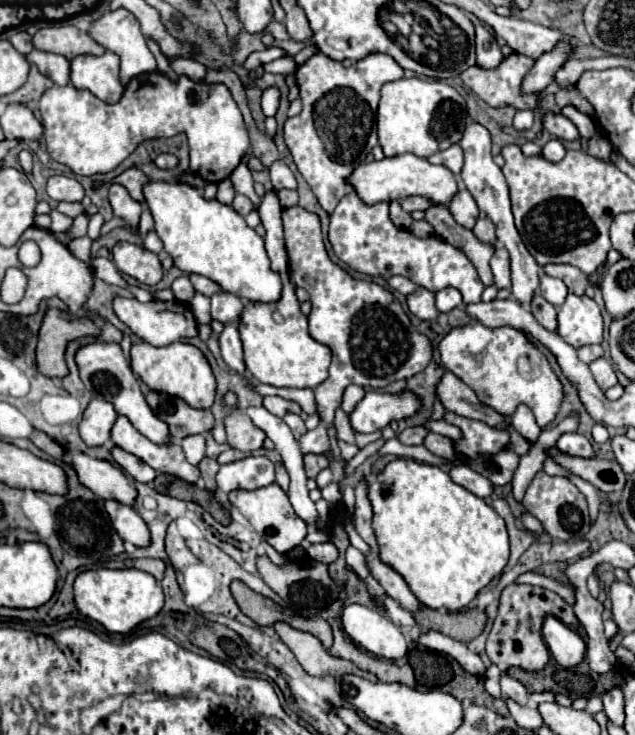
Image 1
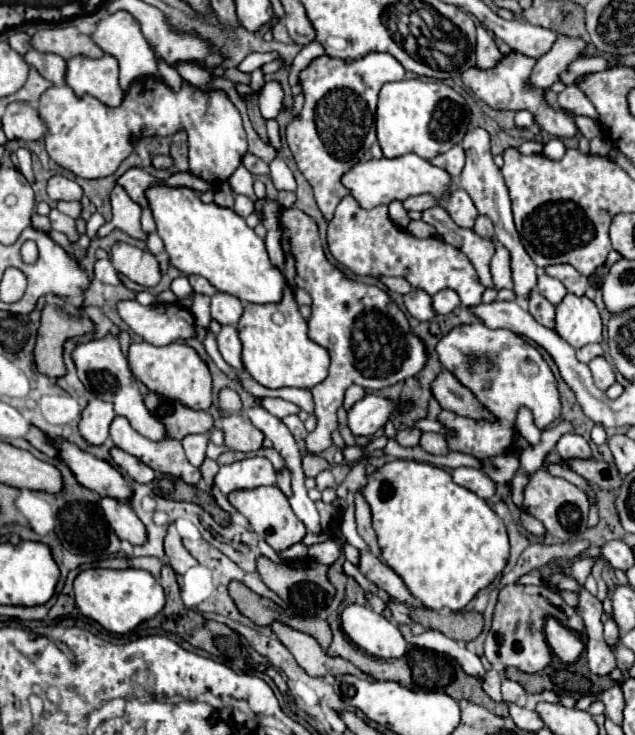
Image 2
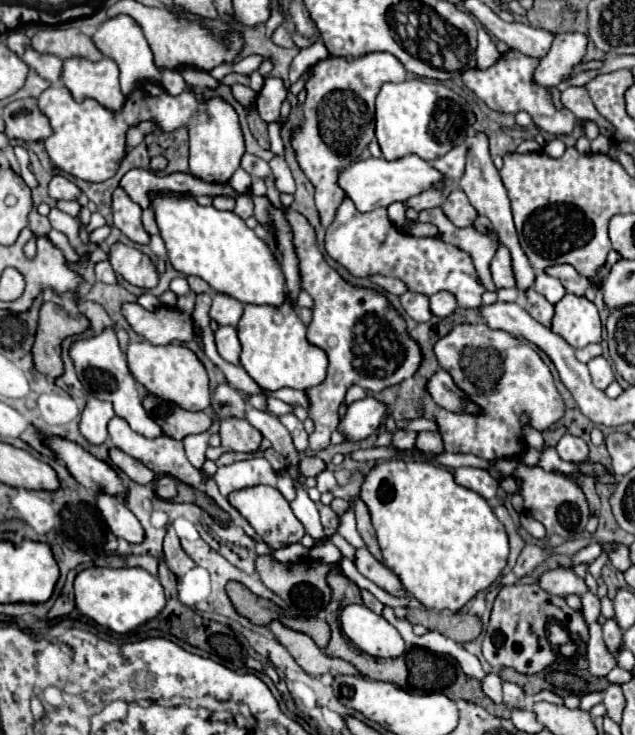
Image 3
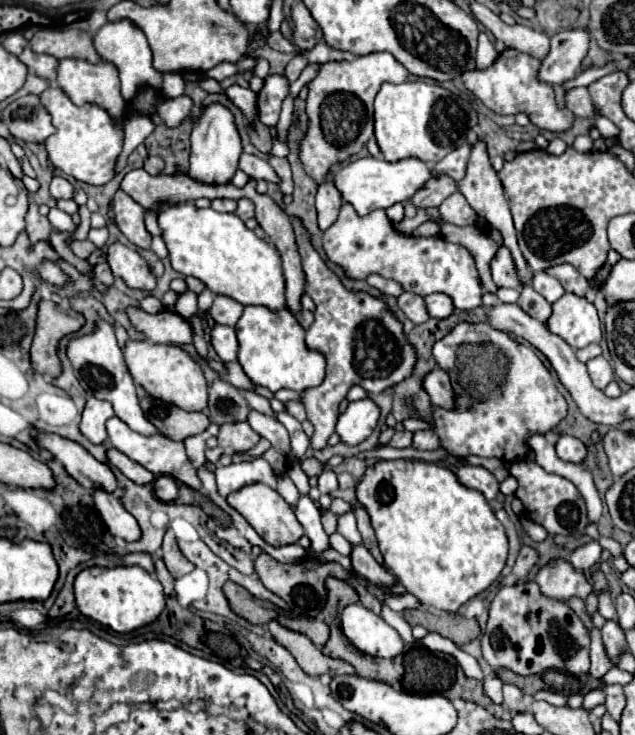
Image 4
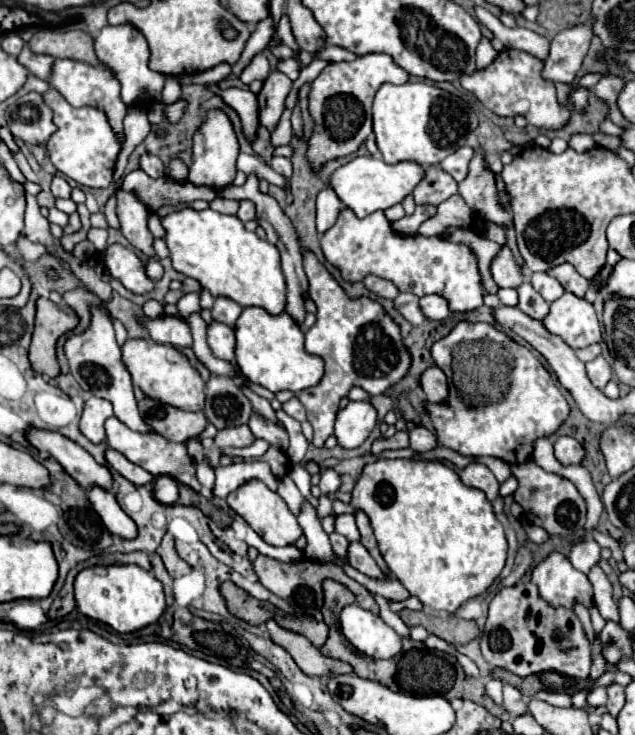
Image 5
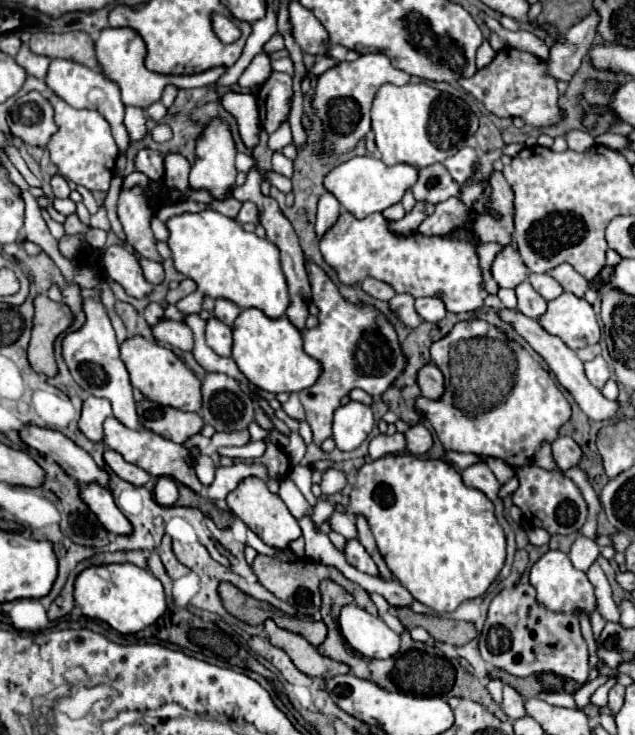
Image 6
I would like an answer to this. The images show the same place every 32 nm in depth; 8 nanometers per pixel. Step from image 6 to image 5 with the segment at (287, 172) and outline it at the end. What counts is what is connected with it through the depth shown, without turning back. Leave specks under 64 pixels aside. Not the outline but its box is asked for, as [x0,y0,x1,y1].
[270,156,292,178]

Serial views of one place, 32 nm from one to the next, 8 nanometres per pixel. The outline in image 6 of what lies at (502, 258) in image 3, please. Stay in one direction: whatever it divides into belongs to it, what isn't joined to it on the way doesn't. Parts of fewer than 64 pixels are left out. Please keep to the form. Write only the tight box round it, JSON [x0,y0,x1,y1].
[492,246,526,288]

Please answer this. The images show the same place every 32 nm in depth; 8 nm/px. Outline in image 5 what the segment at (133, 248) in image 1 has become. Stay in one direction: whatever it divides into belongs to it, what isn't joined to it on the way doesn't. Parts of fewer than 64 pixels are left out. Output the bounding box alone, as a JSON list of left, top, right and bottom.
[104,244,154,294]

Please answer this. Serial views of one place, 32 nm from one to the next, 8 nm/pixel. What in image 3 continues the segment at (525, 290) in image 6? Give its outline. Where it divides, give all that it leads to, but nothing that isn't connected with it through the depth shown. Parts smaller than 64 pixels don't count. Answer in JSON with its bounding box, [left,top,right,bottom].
[524,288,554,326]

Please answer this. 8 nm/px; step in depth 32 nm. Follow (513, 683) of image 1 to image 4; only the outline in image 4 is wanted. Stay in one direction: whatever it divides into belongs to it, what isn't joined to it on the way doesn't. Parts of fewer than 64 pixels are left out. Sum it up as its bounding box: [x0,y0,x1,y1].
[504,684,526,714]

